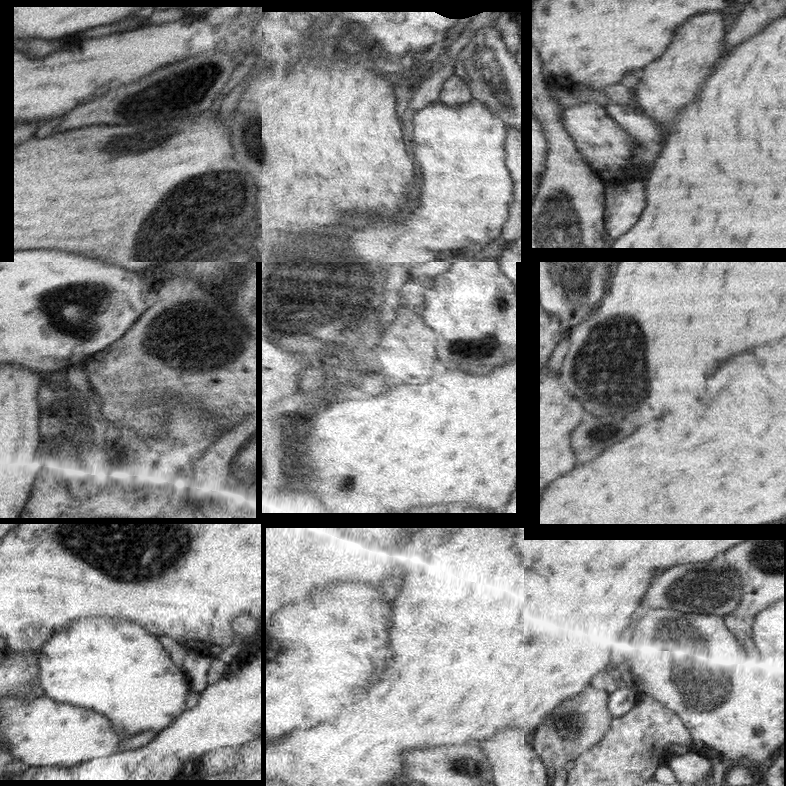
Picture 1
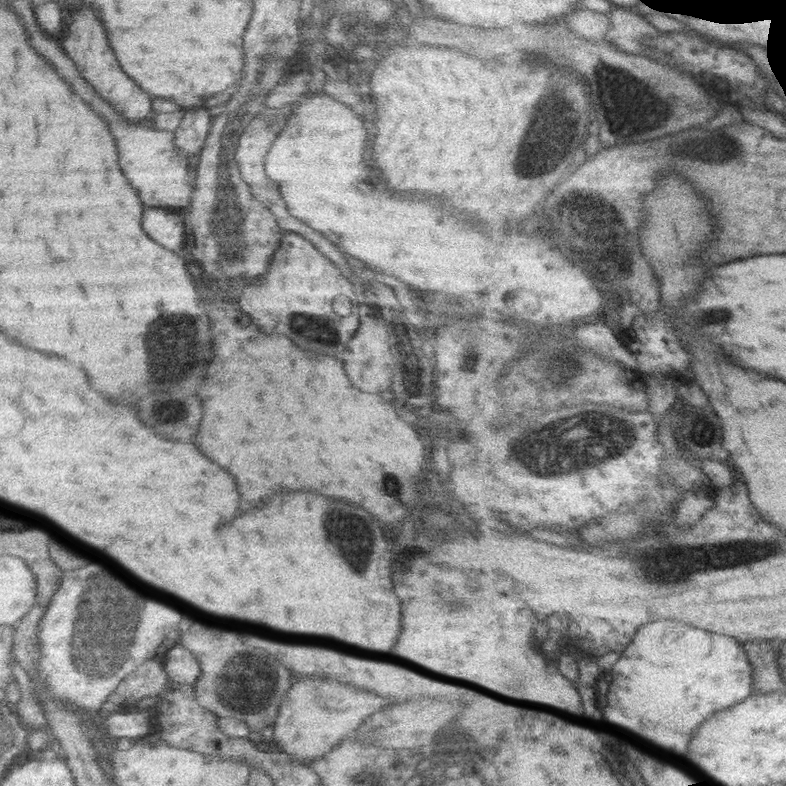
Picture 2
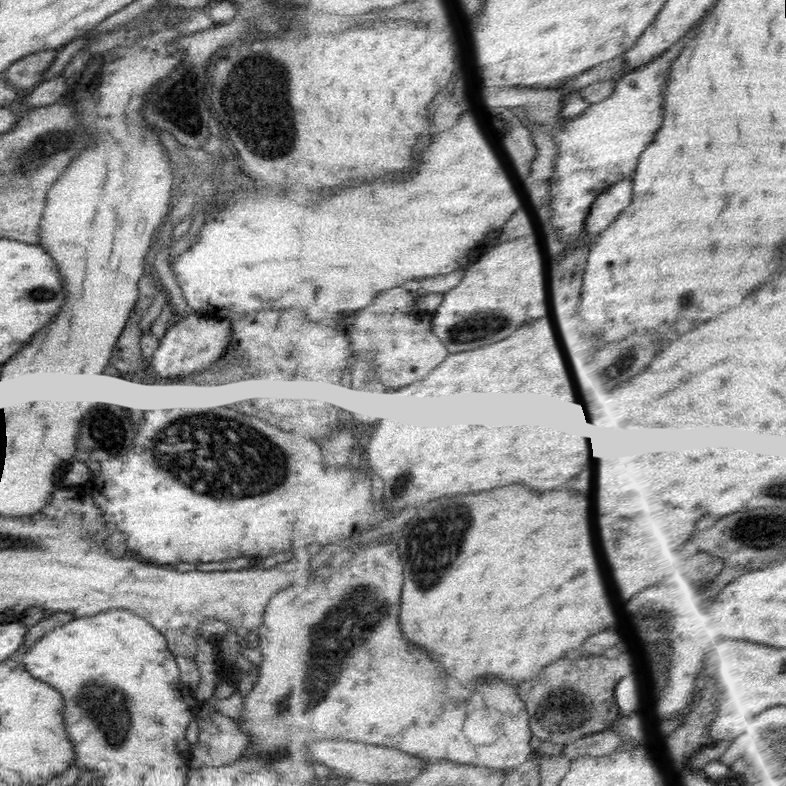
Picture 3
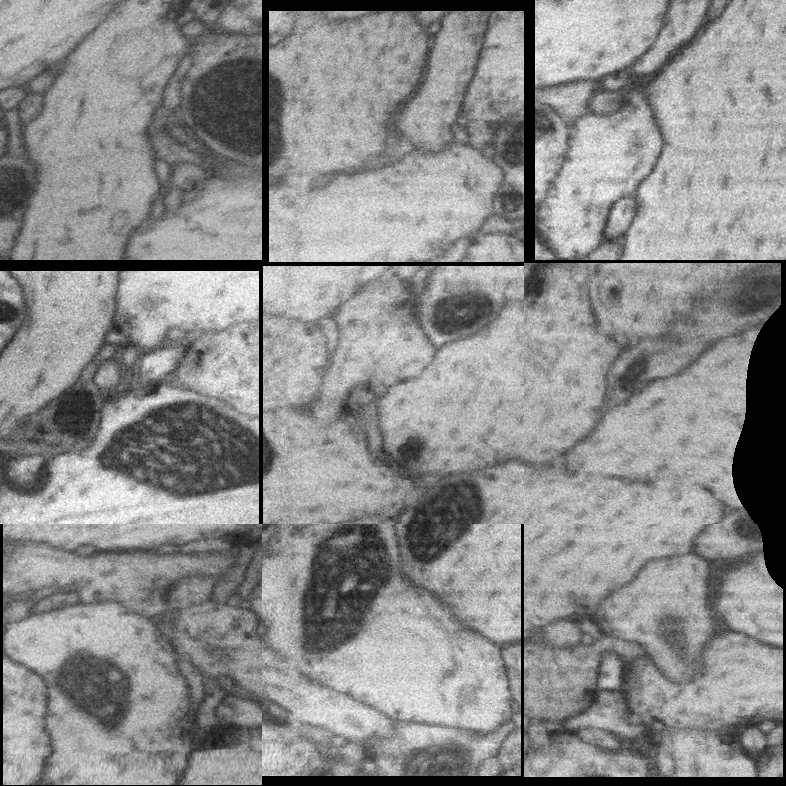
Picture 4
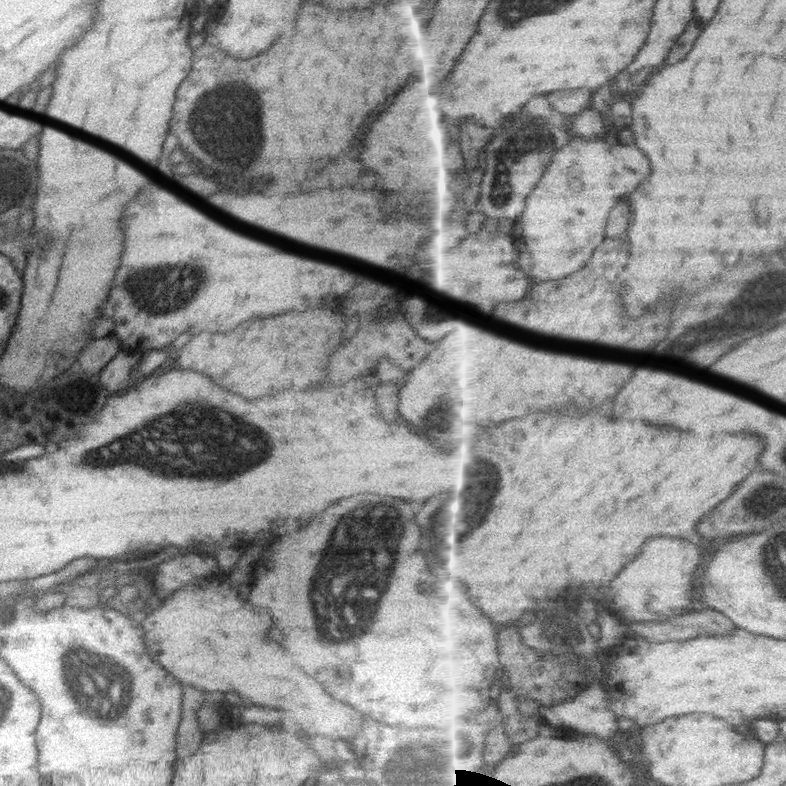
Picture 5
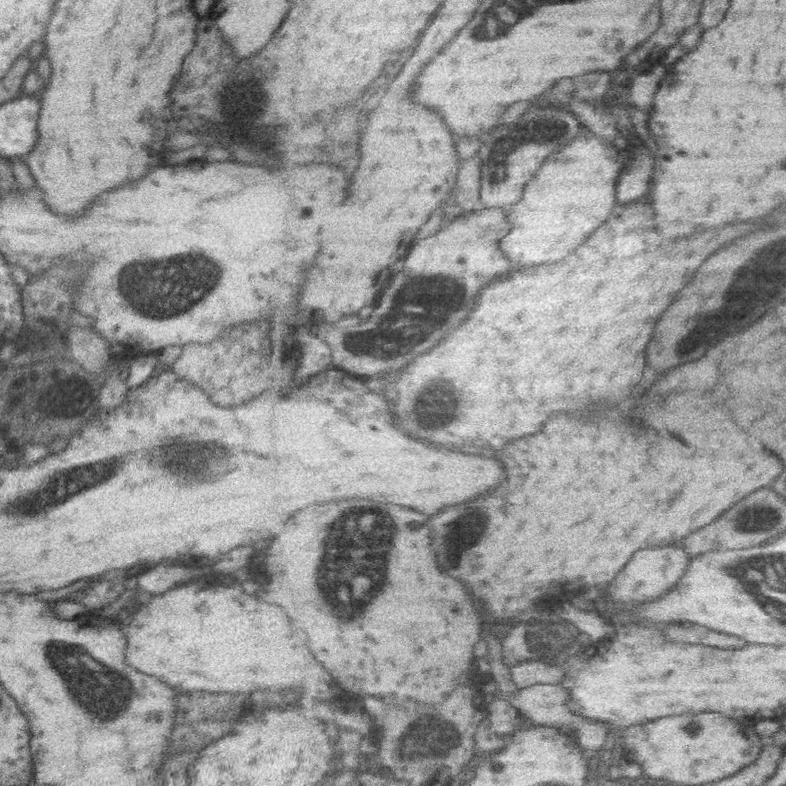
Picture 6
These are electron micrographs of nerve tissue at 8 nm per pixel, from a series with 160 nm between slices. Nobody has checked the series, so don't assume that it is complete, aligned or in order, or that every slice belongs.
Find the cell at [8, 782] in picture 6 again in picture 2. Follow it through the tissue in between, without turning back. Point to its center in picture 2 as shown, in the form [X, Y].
[771, 739]

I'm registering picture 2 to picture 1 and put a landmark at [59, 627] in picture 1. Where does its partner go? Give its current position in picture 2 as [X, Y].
[725, 644]

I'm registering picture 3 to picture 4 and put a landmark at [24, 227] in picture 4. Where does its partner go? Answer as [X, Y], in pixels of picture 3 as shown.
[42, 212]

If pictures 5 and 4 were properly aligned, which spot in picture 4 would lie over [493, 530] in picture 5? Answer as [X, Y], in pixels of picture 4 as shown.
[481, 542]

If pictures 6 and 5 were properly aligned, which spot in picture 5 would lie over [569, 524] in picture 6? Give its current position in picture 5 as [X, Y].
[569, 502]

